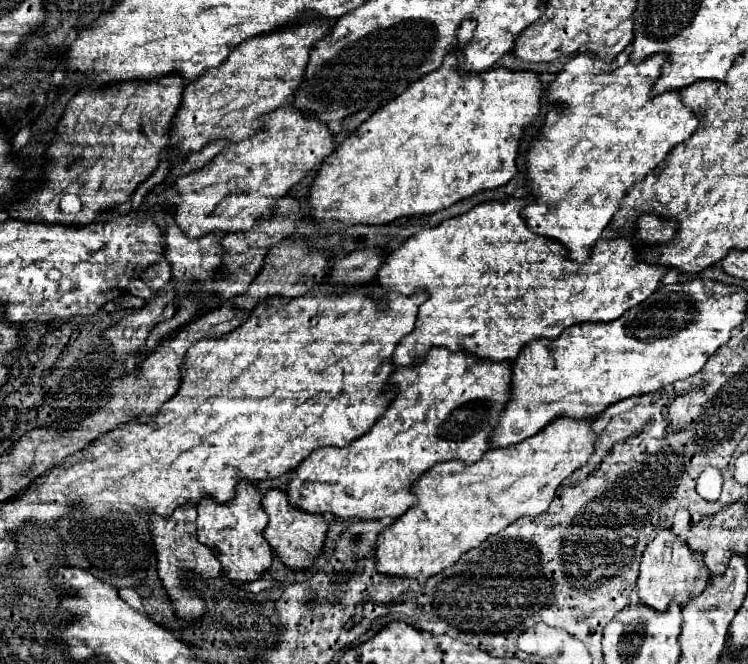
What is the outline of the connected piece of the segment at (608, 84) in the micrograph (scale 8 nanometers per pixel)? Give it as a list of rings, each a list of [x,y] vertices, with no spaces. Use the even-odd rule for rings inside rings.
[[[582,52],[560,70],[548,90],[544,128],[528,152],[528,182],[536,184],[530,192],[548,204],[548,212],[532,218],[530,230],[562,242],[568,248],[570,258],[578,262],[586,262],[590,258],[592,246],[598,242],[612,216],[620,210],[620,200],[624,198],[628,186],[646,178],[646,174],[650,174],[676,144],[690,138],[690,134],[698,128],[698,116],[682,106],[678,90],[670,90],[654,98],[650,96],[664,62],[666,54],[654,54],[640,64],[628,60],[624,66],[606,74],[596,68],[590,52]]]

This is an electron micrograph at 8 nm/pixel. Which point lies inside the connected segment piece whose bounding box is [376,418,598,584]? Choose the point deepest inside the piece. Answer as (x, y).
(459, 506)

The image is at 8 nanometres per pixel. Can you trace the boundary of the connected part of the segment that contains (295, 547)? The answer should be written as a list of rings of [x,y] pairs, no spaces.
[[[270,488],[264,494],[262,508],[268,514],[268,526],[264,530],[264,538],[276,550],[280,560],[288,568],[294,568],[294,570],[312,566],[312,560],[322,550],[322,544],[324,544],[324,538],[326,538],[326,530],[328,530],[328,522],[324,520],[324,516],[322,514],[302,512],[302,508],[292,506],[290,500],[288,500],[288,494],[284,490],[280,490],[280,488]]]

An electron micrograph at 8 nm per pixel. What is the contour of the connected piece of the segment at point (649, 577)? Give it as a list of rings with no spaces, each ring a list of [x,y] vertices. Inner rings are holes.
[[[662,528],[656,538],[646,546],[640,562],[640,574],[638,574],[638,596],[640,602],[654,608],[654,610],[666,610],[672,600],[678,604],[686,604],[690,596],[700,594],[708,584],[706,564],[702,562],[702,554],[694,554],[688,550],[688,544],[684,544],[672,528]]]

